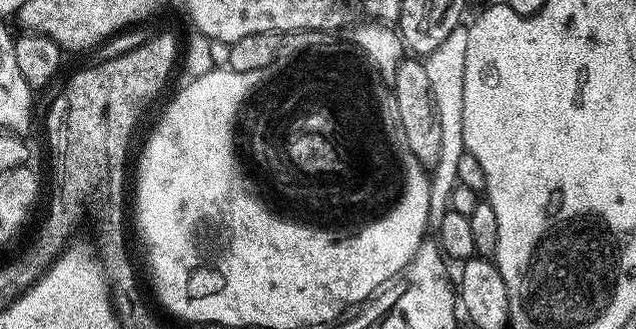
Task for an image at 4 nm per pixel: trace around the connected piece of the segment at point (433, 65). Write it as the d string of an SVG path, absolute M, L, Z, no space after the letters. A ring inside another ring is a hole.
M467 25L457 26L436 48L435 52L425 57L425 71L428 82L432 86L435 110L441 126L440 160L432 167L430 188L427 192L429 200L429 224L427 229L434 234L440 230L441 222L447 216L450 205L451 192L458 185L458 163L460 156L465 152L463 144L463 112L464 112L464 61L465 51L468 48Z

